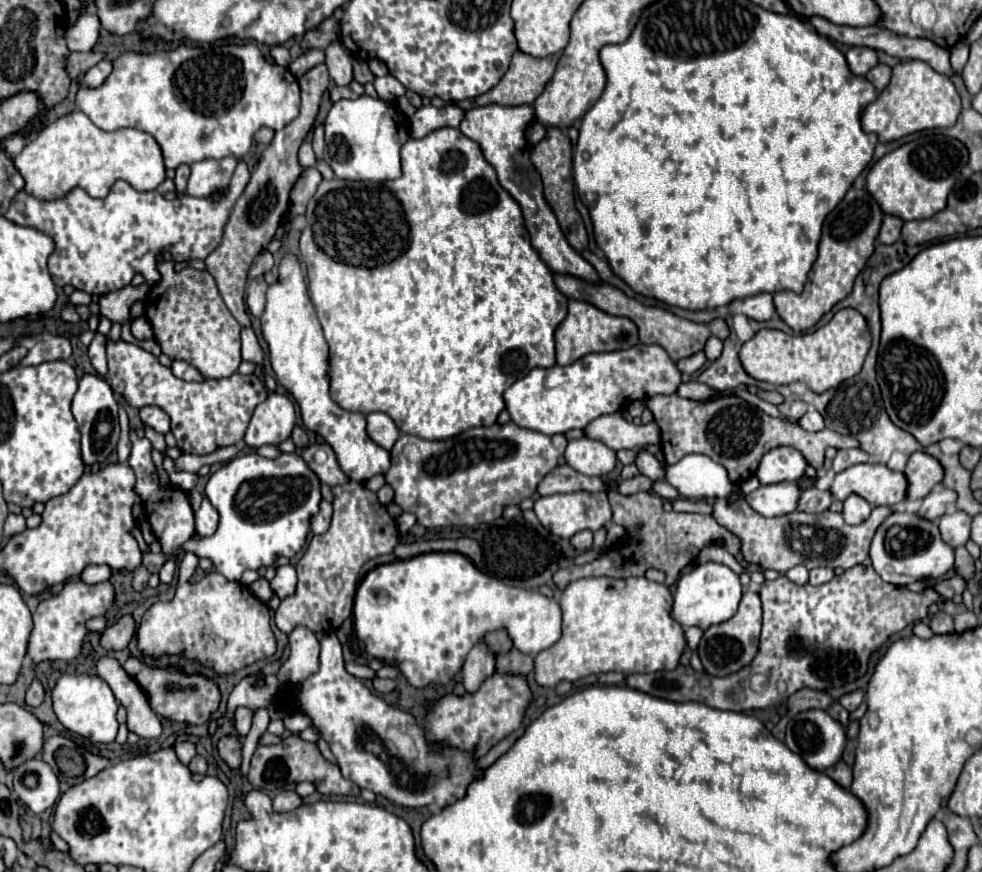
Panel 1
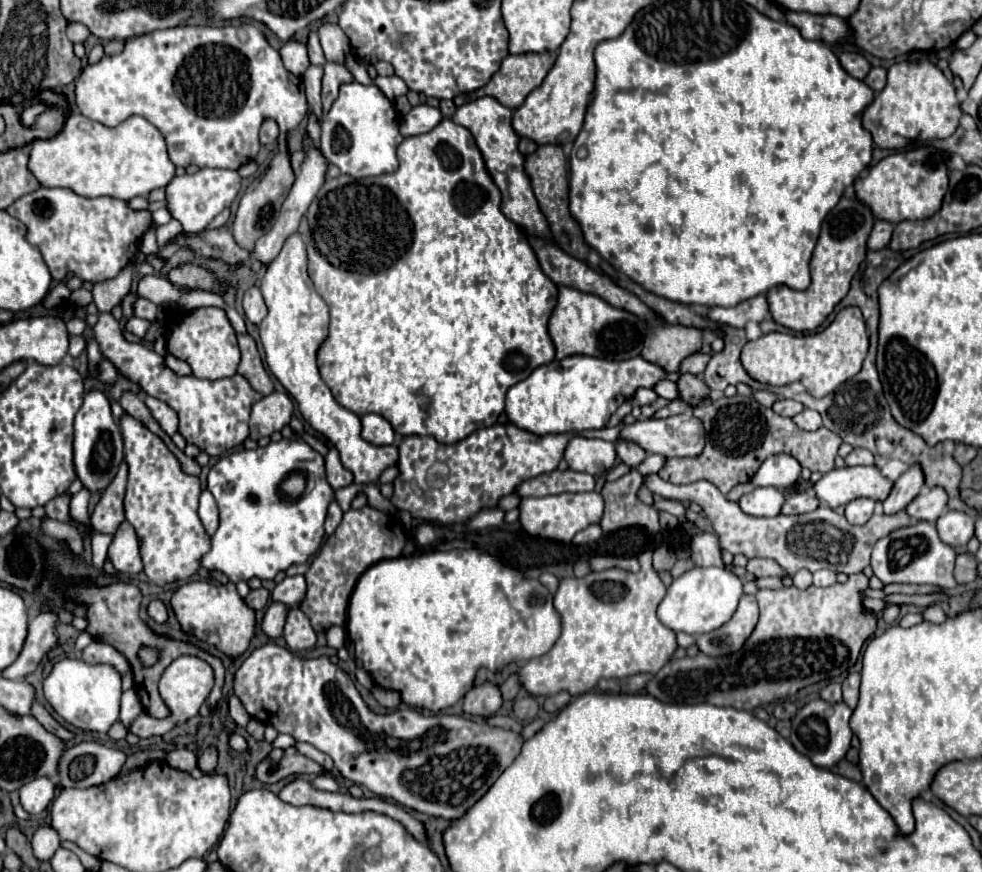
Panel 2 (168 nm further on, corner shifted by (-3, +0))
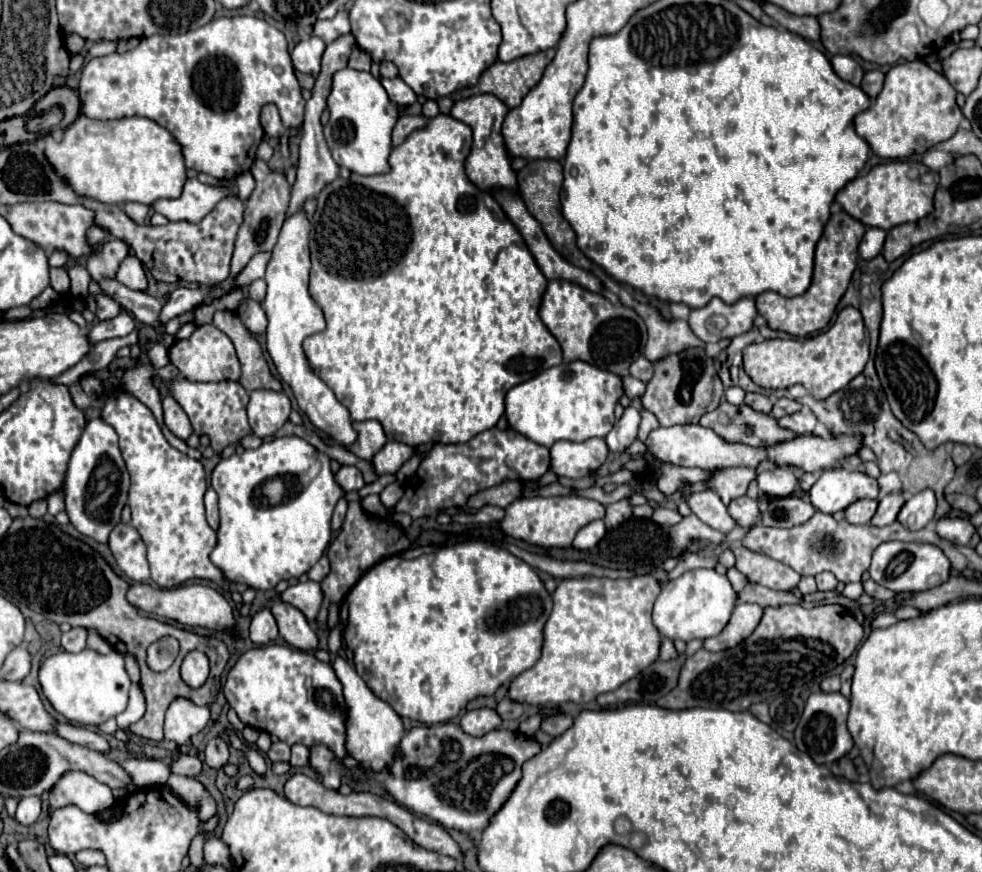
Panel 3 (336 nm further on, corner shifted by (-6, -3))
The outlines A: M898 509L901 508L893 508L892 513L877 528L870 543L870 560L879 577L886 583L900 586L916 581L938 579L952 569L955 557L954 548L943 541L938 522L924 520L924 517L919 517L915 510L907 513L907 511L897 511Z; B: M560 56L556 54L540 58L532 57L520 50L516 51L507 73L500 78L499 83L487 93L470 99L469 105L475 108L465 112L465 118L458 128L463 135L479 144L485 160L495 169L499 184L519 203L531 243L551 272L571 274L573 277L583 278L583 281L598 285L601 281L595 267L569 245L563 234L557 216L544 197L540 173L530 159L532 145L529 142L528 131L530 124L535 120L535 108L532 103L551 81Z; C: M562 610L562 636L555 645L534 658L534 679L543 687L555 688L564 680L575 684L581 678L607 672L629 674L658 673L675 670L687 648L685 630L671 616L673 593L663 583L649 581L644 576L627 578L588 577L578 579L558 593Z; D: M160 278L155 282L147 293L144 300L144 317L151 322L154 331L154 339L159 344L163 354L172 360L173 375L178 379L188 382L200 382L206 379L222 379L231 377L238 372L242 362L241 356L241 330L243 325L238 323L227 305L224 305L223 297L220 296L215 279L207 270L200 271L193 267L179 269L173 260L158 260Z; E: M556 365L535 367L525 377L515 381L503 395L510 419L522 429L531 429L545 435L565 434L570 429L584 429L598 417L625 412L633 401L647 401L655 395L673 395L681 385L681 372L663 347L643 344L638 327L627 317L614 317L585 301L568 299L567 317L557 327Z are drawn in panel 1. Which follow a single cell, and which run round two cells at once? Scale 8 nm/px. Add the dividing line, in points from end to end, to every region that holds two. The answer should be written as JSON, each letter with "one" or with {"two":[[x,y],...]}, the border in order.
{"A":"one","B":{"two":[[531,104],[503,106],[491,103],[475,107]]},"C":"one","D":{"two":[[172,362],[178,359],[189,362],[206,378]]},"E":{"two":[[640,342],[618,350],[590,352],[570,364],[556,364]]}}

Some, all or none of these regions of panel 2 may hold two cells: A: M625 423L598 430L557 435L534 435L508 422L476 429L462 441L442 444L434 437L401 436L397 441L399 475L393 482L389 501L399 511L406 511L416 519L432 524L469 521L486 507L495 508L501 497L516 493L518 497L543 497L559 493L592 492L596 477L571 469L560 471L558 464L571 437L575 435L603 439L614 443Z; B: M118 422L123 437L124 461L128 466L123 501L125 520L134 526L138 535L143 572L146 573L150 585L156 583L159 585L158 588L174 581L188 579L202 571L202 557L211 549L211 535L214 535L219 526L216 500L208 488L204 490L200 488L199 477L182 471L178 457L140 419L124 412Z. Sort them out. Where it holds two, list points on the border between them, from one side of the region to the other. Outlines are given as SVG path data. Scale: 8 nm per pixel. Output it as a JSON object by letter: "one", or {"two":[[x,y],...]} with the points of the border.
{"A":{"two":[[556,469],[541,472],[524,480],[514,492]]},"B":{"two":[[203,490],[198,498],[197,512],[202,527],[210,535]]}}

